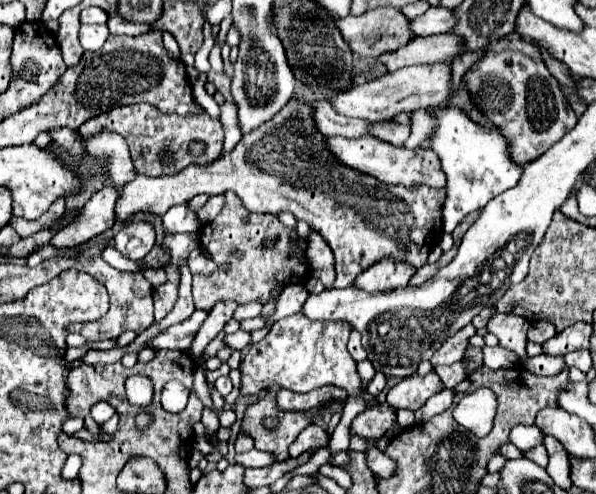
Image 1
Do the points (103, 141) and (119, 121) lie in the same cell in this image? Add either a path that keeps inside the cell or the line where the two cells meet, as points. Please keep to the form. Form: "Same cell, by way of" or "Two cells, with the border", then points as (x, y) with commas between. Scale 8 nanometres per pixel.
Two cells, with the border (81, 137), (92, 137), (101, 131), (110, 131), (123, 136), (129, 146), (129, 153), (131, 154), (137, 175)

